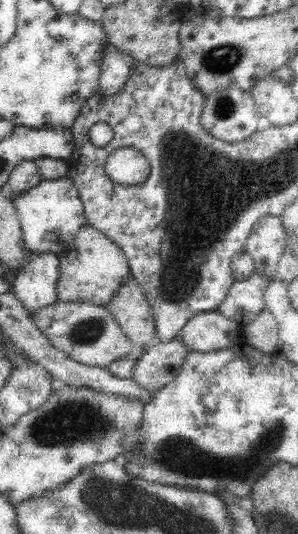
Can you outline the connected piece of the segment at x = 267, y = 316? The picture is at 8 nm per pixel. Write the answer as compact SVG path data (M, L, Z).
M264 307L257 317L242 327L245 343L257 348L265 355L276 354L278 345L278 323L274 315Z

